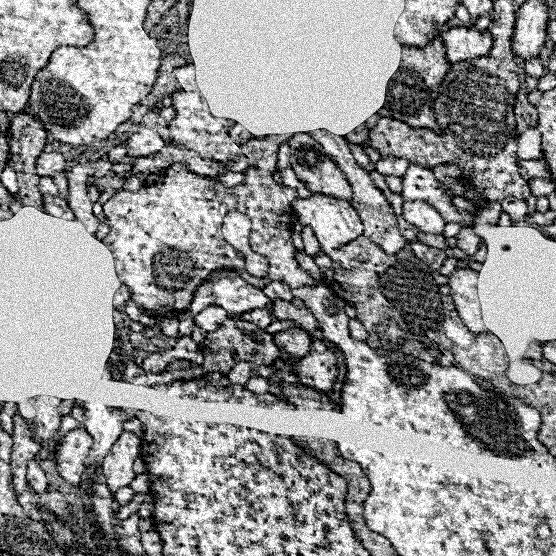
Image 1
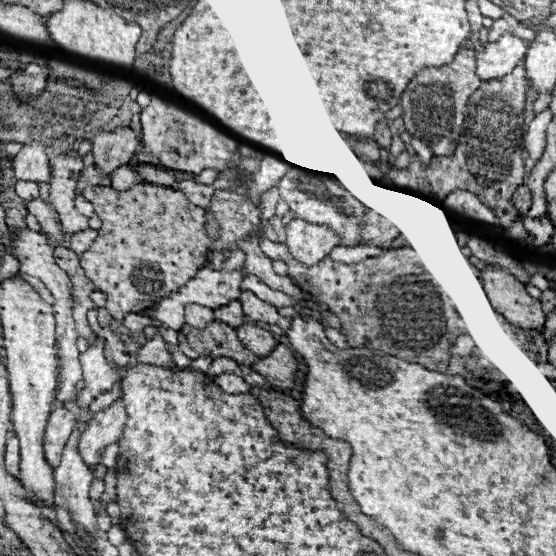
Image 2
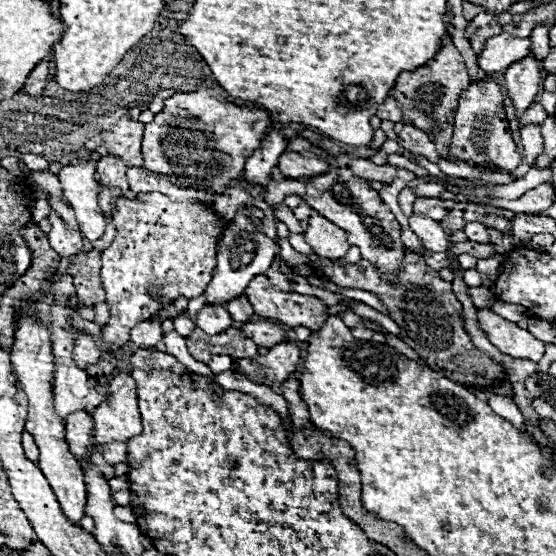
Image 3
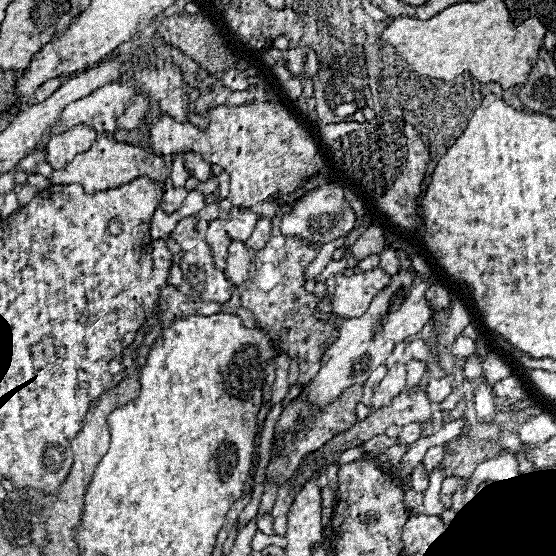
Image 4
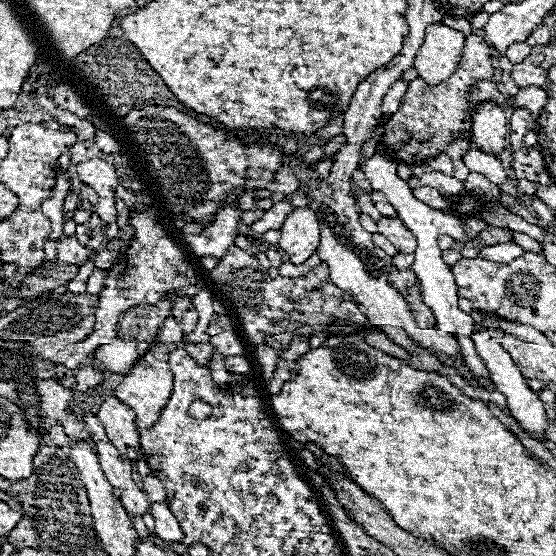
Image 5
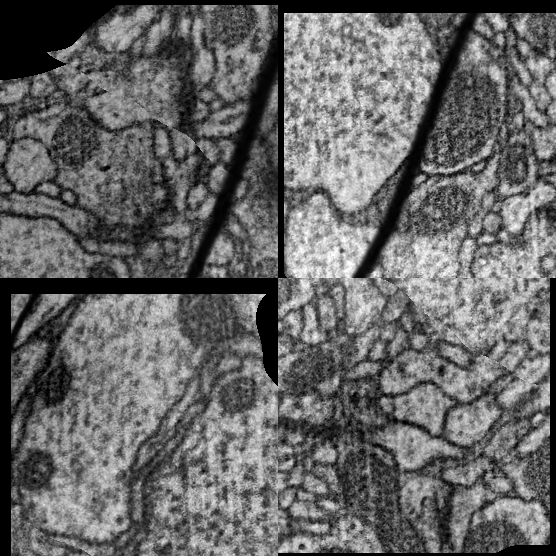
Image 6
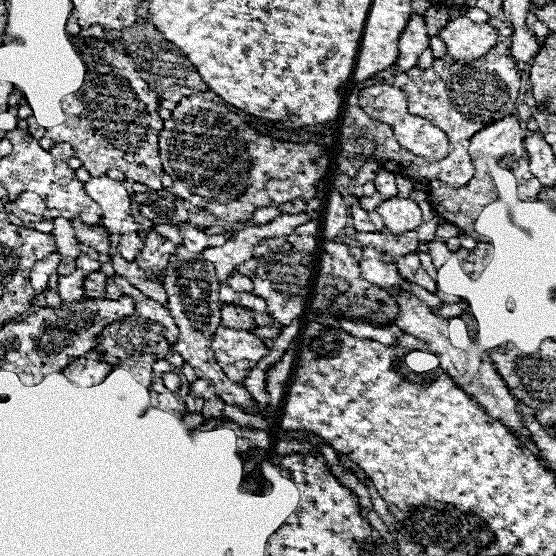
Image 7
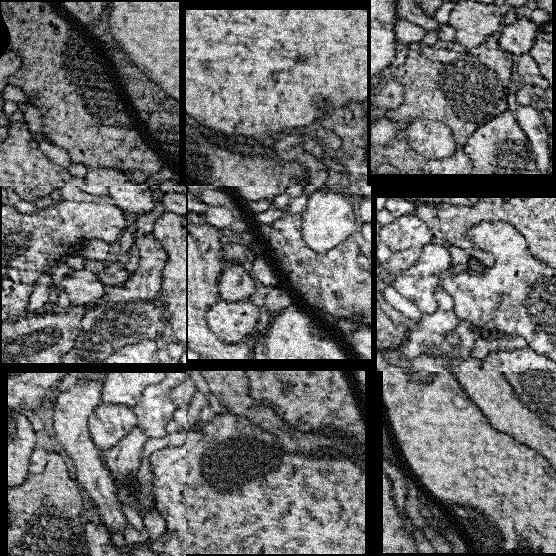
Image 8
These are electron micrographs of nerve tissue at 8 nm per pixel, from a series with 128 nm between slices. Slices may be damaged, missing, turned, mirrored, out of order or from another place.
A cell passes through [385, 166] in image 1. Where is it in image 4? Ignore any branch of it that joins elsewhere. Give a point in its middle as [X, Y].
[437, 389]

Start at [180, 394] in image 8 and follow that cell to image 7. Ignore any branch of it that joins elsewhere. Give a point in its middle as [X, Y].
[203, 389]

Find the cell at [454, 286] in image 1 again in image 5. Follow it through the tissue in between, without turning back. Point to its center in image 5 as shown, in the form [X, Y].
[539, 358]

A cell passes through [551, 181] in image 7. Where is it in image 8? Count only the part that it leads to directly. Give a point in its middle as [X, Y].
[533, 124]

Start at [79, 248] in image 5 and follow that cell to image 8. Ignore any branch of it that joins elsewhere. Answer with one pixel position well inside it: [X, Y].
[84, 287]

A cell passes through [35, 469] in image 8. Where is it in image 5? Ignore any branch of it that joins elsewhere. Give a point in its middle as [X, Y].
[59, 439]

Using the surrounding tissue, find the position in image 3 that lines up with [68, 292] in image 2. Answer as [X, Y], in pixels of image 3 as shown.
[75, 299]

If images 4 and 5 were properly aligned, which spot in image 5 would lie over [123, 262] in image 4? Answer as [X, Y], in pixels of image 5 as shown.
[241, 407]

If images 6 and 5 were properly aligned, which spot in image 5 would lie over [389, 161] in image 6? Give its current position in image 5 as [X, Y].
[160, 65]

